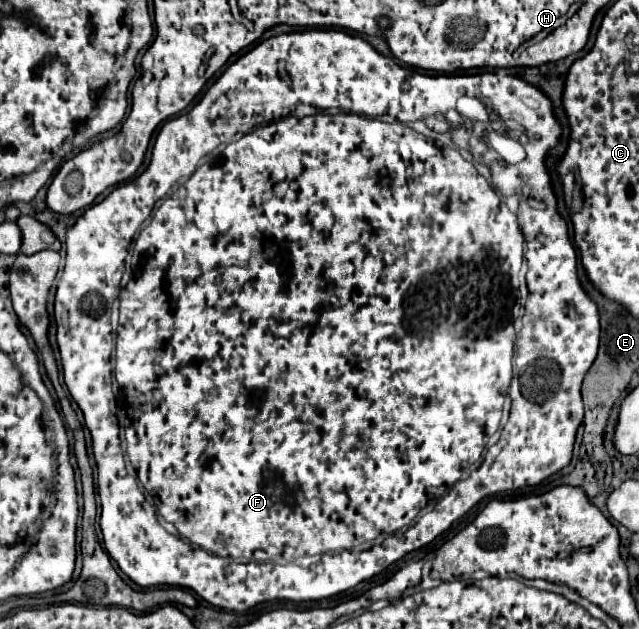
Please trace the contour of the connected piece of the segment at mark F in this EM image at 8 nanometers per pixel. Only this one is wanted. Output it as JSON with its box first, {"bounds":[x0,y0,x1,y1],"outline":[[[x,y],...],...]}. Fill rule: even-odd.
{"bounds":[53,29,601,612],"outline":[[[319,29],[285,33],[285,35],[277,35],[277,37],[271,37],[271,39],[261,41],[259,45],[255,45],[253,49],[249,49],[245,55],[241,55],[235,63],[231,63],[231,65],[225,69],[225,73],[223,73],[223,75],[221,75],[221,77],[219,77],[219,79],[217,79],[217,81],[205,91],[205,95],[199,99],[199,103],[197,103],[189,113],[185,113],[185,115],[181,115],[181,117],[175,117],[175,119],[171,119],[169,123],[165,123],[165,125],[161,127],[161,131],[157,133],[157,141],[155,141],[155,147],[153,147],[153,155],[151,155],[151,163],[149,163],[149,167],[147,167],[139,177],[135,177],[133,181],[129,181],[129,183],[119,185],[117,189],[113,189],[113,191],[111,191],[101,203],[91,205],[91,207],[89,207],[89,209],[87,209],[87,211],[75,221],[75,225],[69,229],[67,239],[65,239],[67,261],[65,261],[65,269],[63,269],[61,281],[59,281],[59,285],[57,285],[57,293],[55,293],[55,311],[53,311],[53,315],[55,315],[55,323],[57,323],[57,347],[59,347],[59,355],[61,355],[61,365],[63,365],[65,385],[67,385],[67,389],[69,389],[73,401],[75,401],[75,403],[79,405],[79,409],[83,411],[85,425],[87,425],[87,429],[89,429],[89,433],[91,433],[91,439],[93,439],[93,455],[95,455],[95,463],[97,463],[97,491],[99,491],[99,499],[101,499],[101,521],[99,521],[99,523],[101,523],[101,531],[103,531],[103,537],[105,537],[105,549],[107,549],[107,553],[111,555],[111,559],[115,559],[115,563],[119,565],[119,569],[121,569],[121,571],[123,571],[133,583],[137,583],[139,587],[171,585],[171,587],[193,589],[199,597],[203,597],[203,599],[205,599],[207,603],[211,603],[213,607],[233,612],[246,612],[247,609],[255,607],[257,603],[275,601],[275,599],[289,599],[289,601],[319,601],[319,599],[327,599],[327,597],[333,597],[333,595],[337,595],[337,593],[343,593],[343,591],[355,587],[357,583],[361,583],[361,581],[365,581],[365,579],[371,579],[373,575],[381,573],[383,569],[387,569],[391,563],[395,563],[397,559],[401,559],[401,557],[407,555],[409,551],[415,551],[415,549],[419,549],[419,547],[431,543],[437,535],[441,535],[443,531],[447,531],[447,529],[451,527],[453,521],[457,521],[461,515],[465,515],[465,513],[467,513],[473,505],[477,505],[483,497],[493,495],[493,493],[501,493],[501,491],[509,491],[509,489],[519,489],[519,487],[525,487],[525,485],[539,485],[543,479],[547,479],[549,475],[553,475],[553,473],[557,473],[559,469],[563,469],[565,465],[569,465],[569,461],[571,461],[571,453],[573,453],[573,443],[575,443],[575,433],[577,433],[577,429],[579,429],[579,425],[581,425],[581,421],[583,421],[581,381],[583,381],[585,373],[589,371],[591,363],[593,363],[595,357],[597,357],[601,325],[599,325],[599,311],[597,311],[597,305],[595,305],[595,301],[593,301],[591,297],[587,297],[587,293],[585,293],[585,289],[581,287],[581,281],[579,281],[579,277],[577,277],[577,253],[575,253],[575,247],[571,245],[571,239],[569,239],[569,227],[567,227],[565,219],[563,219],[563,217],[559,215],[559,211],[557,211],[555,195],[551,197],[551,193],[549,193],[549,191],[551,191],[551,181],[549,181],[549,175],[547,175],[549,171],[547,171],[547,165],[545,165],[545,155],[549,155],[549,151],[555,149],[555,147],[559,145],[561,129],[563,129],[563,127],[561,127],[561,123],[557,121],[557,117],[555,117],[555,113],[553,113],[553,105],[551,105],[549,97],[547,97],[543,91],[539,91],[535,85],[523,81],[521,77],[513,77],[513,75],[509,75],[505,69],[491,69],[491,71],[483,71],[483,73],[477,73],[477,75],[437,75],[437,77],[421,75],[421,73],[413,73],[413,71],[407,71],[407,69],[399,67],[395,59],[377,53],[377,51],[375,51],[367,41],[363,41],[361,37],[353,37],[353,35],[345,33],[345,31],[319,31]],[[463,93],[477,93],[477,97],[481,97],[483,101],[489,101],[489,107],[493,107],[493,111],[497,111],[501,119],[515,119],[515,121],[519,121],[519,123],[525,127],[525,133],[527,133],[527,137],[529,137],[529,143],[525,145],[527,157],[525,157],[521,163],[507,163],[507,161],[505,161],[505,159],[503,159],[493,147],[487,145],[487,143],[484,148],[487,152],[478,153],[479,155],[477,155],[477,150],[471,150],[469,143],[464,143],[462,142],[462,139],[460,140],[457,137],[451,137],[454,148],[456,149],[439,149],[439,147],[435,147],[433,141],[429,141],[425,135],[421,135],[421,133],[417,133],[417,131],[411,131],[411,127],[407,127],[405,123],[401,123],[401,121],[416,122],[419,121],[419,119],[423,119],[422,121],[426,120],[424,121],[426,126],[432,131],[441,134],[451,133],[452,126],[445,118],[445,111],[451,109],[451,107],[455,105],[455,101],[457,101]],[[297,103],[313,105],[313,107],[317,107],[317,109],[337,107],[337,109],[345,109],[345,111],[351,111],[351,113],[357,113],[357,115],[351,115],[351,113],[335,113],[335,115],[329,115],[329,113],[321,111],[321,113],[317,113],[317,115],[303,117],[303,119],[297,119],[297,117],[293,117],[293,115],[287,117],[287,113],[291,113],[291,111],[295,109]],[[381,115],[391,115],[391,117],[395,117],[397,121],[391,121],[391,123],[389,123],[389,121],[375,119],[375,117],[381,117]],[[205,143],[215,143],[215,145],[213,145],[211,151],[205,151]],[[457,149],[468,149],[473,157],[473,162],[476,165],[478,173],[475,171],[473,163],[467,163],[467,161],[459,155]],[[283,175],[287,177],[287,187],[293,185],[293,189],[287,191],[287,195],[285,195],[285,191],[283,191]],[[525,179],[529,181],[529,185],[527,185],[527,187],[523,189],[523,193],[521,193],[519,192],[521,191],[521,183],[523,183]],[[521,231],[523,231],[523,237],[525,237],[523,249],[524,259],[521,257]],[[123,261],[124,267],[127,263],[131,266],[133,275],[131,275],[129,283],[125,285],[125,289],[119,293],[119,289],[122,290],[122,285],[124,283],[121,281],[121,277],[122,280],[125,277],[123,274]],[[117,295],[119,295],[121,307],[119,307],[119,329],[117,329],[117,345],[115,345],[115,349],[117,349],[115,377],[117,377],[119,387],[123,389],[123,427],[125,427],[127,457],[129,457],[129,461],[131,461],[131,465],[133,465],[137,477],[153,477],[153,483],[143,483],[143,489],[149,493],[149,497],[153,497],[153,503],[145,499],[145,493],[141,491],[137,479],[131,477],[131,475],[127,475],[124,452],[119,437],[119,425],[117,425],[117,415],[115,415],[119,405],[113,392],[113,387],[111,387],[111,351],[113,351],[113,335],[111,335],[111,305],[113,305],[113,299],[115,299]],[[515,299],[520,301],[523,308],[525,306],[525,315],[523,315],[523,327],[521,327],[521,331],[519,331],[519,343],[517,343],[517,349],[514,347],[513,359],[513,345],[516,345],[515,329],[513,329],[513,301],[515,301]],[[506,395],[511,397],[513,405],[511,405],[509,421],[507,421],[505,425],[501,425],[501,409],[503,409],[503,399],[505,399]],[[429,501],[433,501],[433,509],[431,509],[431,513],[425,513],[425,515],[423,515],[413,527],[409,527],[401,537],[388,537],[397,533],[399,529],[411,525],[411,521],[419,515],[419,511],[421,511],[423,507],[427,507]],[[157,511],[165,517],[165,521],[169,521],[169,523],[173,523],[173,525],[177,527],[179,535],[171,535],[171,533],[167,533],[167,531],[159,525],[159,521],[157,521]],[[239,557],[247,557],[247,559],[251,559],[251,561],[241,563],[241,561],[237,561]]]}

